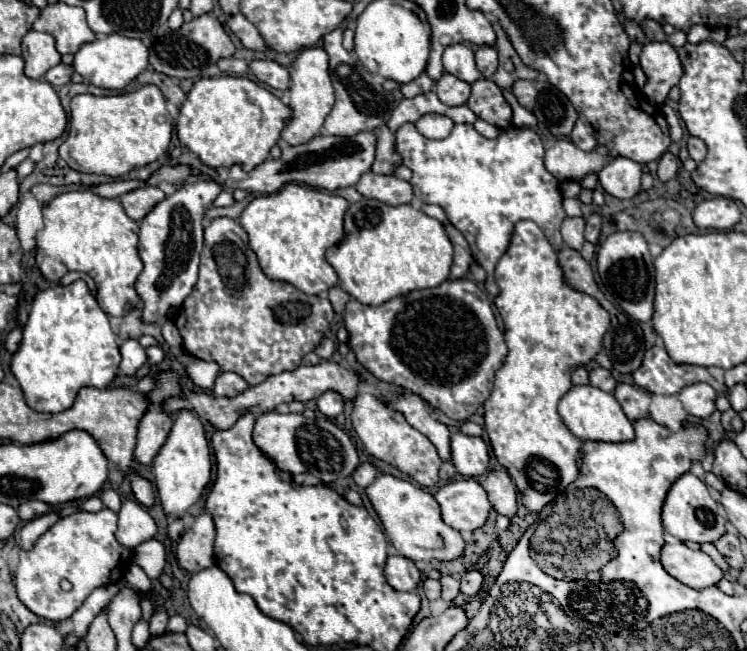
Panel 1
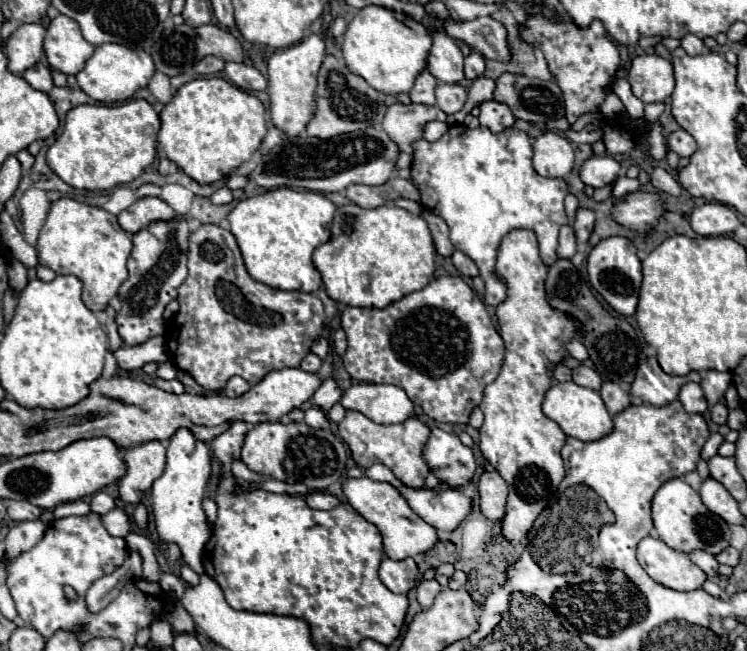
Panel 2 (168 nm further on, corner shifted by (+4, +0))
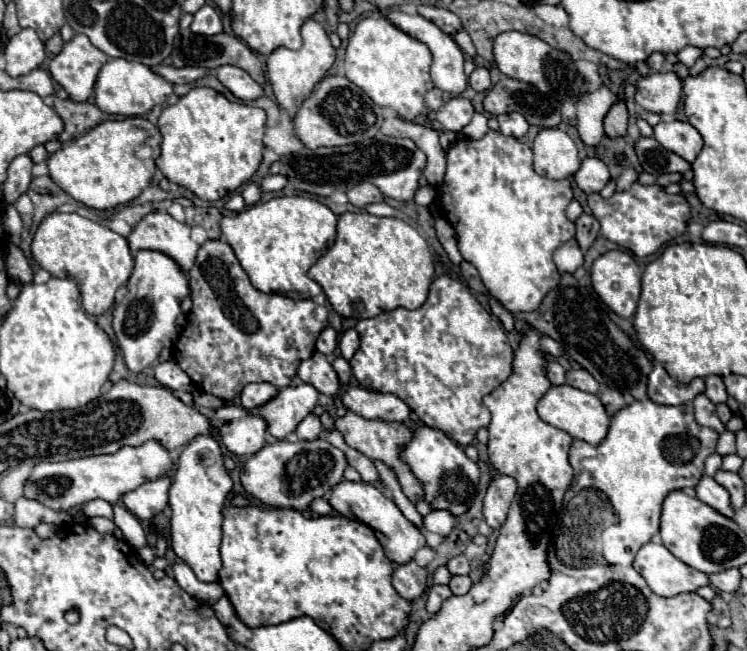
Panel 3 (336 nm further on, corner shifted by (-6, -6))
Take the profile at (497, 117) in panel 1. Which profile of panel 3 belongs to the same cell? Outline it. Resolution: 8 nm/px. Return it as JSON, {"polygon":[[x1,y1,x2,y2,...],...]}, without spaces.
{"polygon":[[511,112,511,114,503,114,503,116,497,116,497,122,499,122,499,132,503,136,513,136,513,138,523,138,529,130,529,124,527,120,519,114,519,112]]}

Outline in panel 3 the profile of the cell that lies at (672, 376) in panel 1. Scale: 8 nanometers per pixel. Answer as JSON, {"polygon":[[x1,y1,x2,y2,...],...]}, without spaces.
{"polygon":[[655,364,653,372,649,374,649,398,655,404,685,404,701,392,705,392,703,378,695,378,689,384,679,384,661,364]]}

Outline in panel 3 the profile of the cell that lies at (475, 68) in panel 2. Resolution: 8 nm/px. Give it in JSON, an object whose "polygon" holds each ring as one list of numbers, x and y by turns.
{"polygon":[[475,68,469,76,469,86,475,90,475,92,483,92,483,90,489,90,491,88,491,78,489,78,489,70,487,68]]}

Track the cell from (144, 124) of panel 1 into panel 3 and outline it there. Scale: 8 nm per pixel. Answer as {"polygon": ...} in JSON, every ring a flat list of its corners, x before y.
{"polygon":[[125,118,103,122,79,136,71,146,63,146,47,158,51,180,77,202,111,210,135,200,149,184,159,156,159,130,145,118]]}

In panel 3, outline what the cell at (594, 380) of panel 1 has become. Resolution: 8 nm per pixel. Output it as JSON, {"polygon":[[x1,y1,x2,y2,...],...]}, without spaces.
{"polygon":[[583,368,567,370,567,384,573,388,579,388,583,392,591,392,591,394,597,394,597,390,599,390,599,382]]}

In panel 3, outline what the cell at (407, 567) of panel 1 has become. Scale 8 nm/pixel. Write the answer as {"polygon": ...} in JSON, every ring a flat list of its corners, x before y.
{"polygon":[[415,560,397,566,393,572,393,588,409,602,419,598,427,588,427,570,421,568]]}

